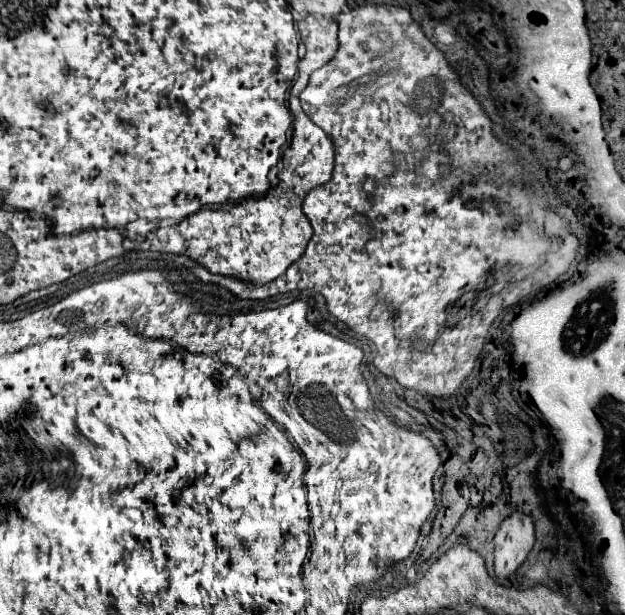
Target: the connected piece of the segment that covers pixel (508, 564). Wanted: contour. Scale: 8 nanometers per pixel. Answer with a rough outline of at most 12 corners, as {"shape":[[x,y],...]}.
{"shape":[[515,511],[495,533],[495,575],[509,577],[535,545]]}

